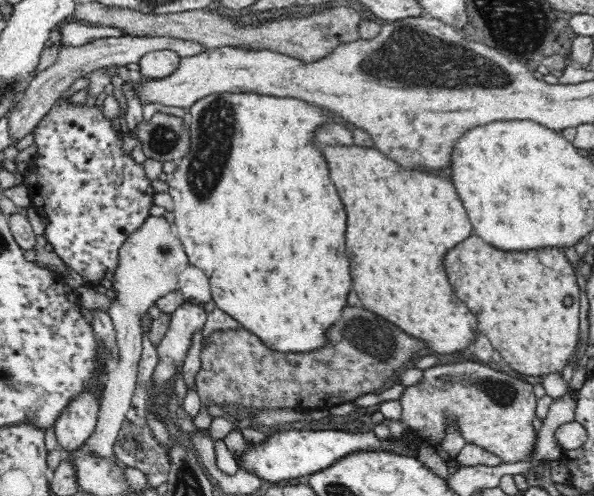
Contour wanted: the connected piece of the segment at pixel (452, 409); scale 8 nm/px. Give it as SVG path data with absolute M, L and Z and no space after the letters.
M472 360L459 363L443 363L434 365L422 371L422 379L414 385L404 386L404 393L400 395L403 407L401 421L408 425L419 437L433 445L438 445L446 437L447 431L452 428L462 434L464 443L474 444L486 451L500 457L502 462L522 462L530 453L536 443L536 433L532 427L534 413L536 413L536 400L533 385L482 365Z

